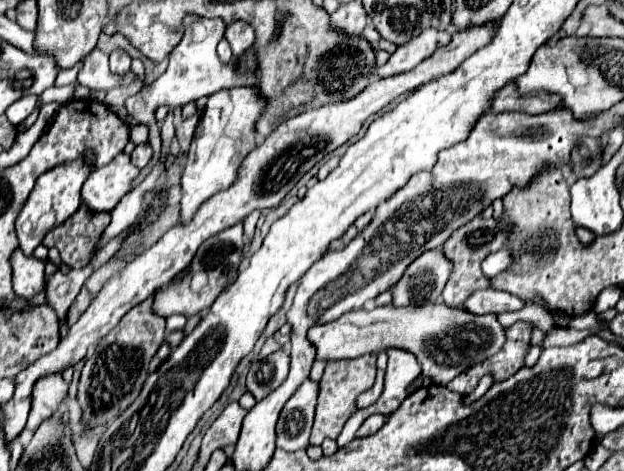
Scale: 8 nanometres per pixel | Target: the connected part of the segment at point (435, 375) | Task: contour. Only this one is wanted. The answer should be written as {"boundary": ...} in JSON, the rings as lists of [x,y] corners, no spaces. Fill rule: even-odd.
{"boundary":[[[424,304],[424,306],[404,306],[404,308],[378,306],[374,310],[364,310],[364,308],[352,310],[332,322],[312,326],[308,330],[308,338],[310,338],[310,342],[314,342],[316,360],[324,360],[324,362],[342,360],[342,358],[358,358],[366,352],[380,352],[380,350],[388,350],[388,348],[408,350],[418,358],[424,378],[430,378],[432,384],[440,384],[440,386],[446,386],[452,378],[456,378],[470,366],[494,356],[506,340],[504,328],[500,326],[500,322],[496,320],[494,314],[476,316],[462,308],[450,308],[446,304]]]}

